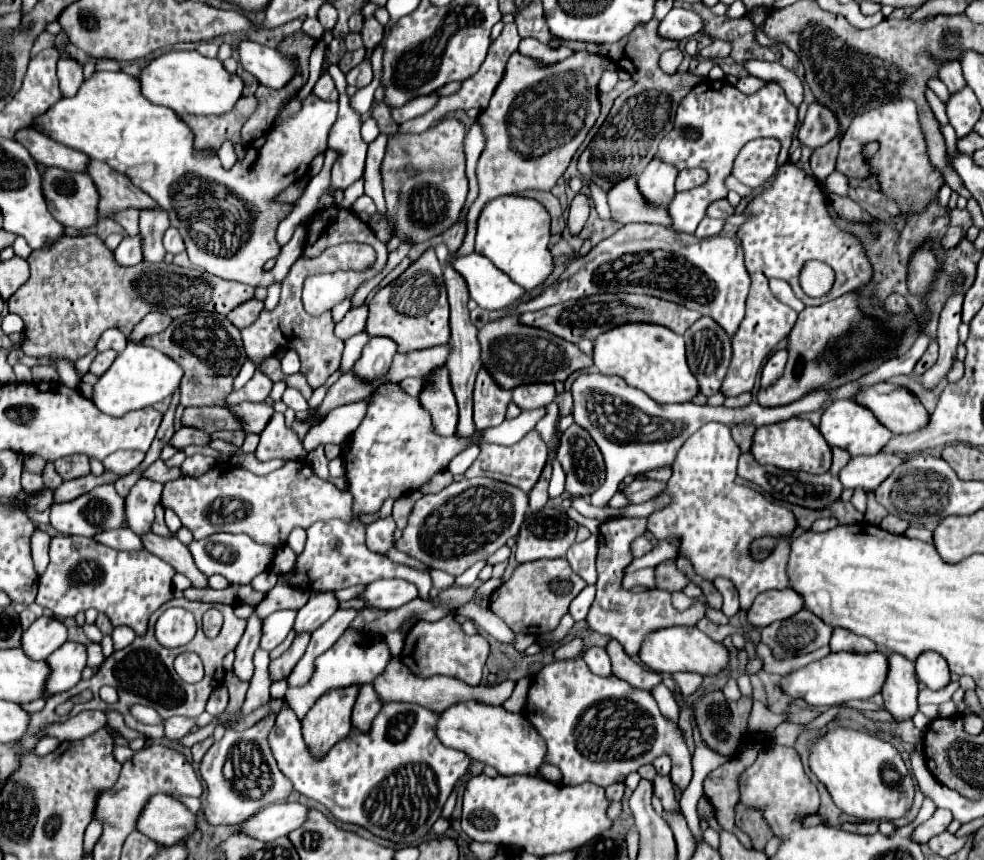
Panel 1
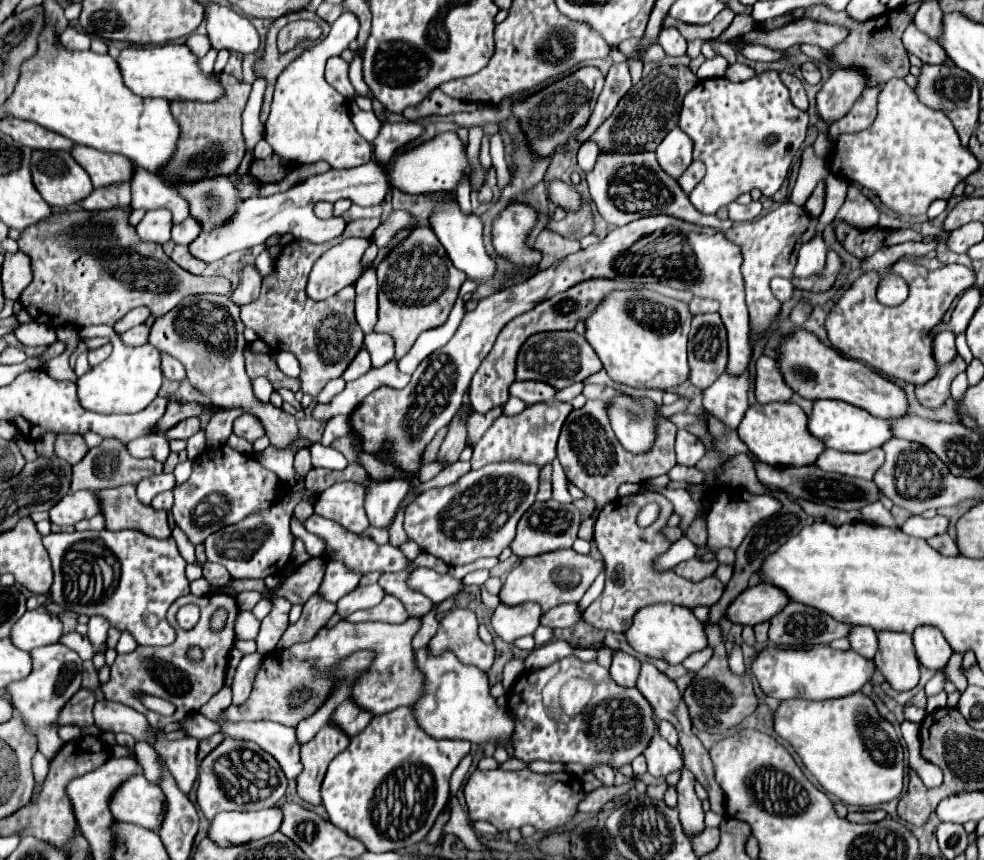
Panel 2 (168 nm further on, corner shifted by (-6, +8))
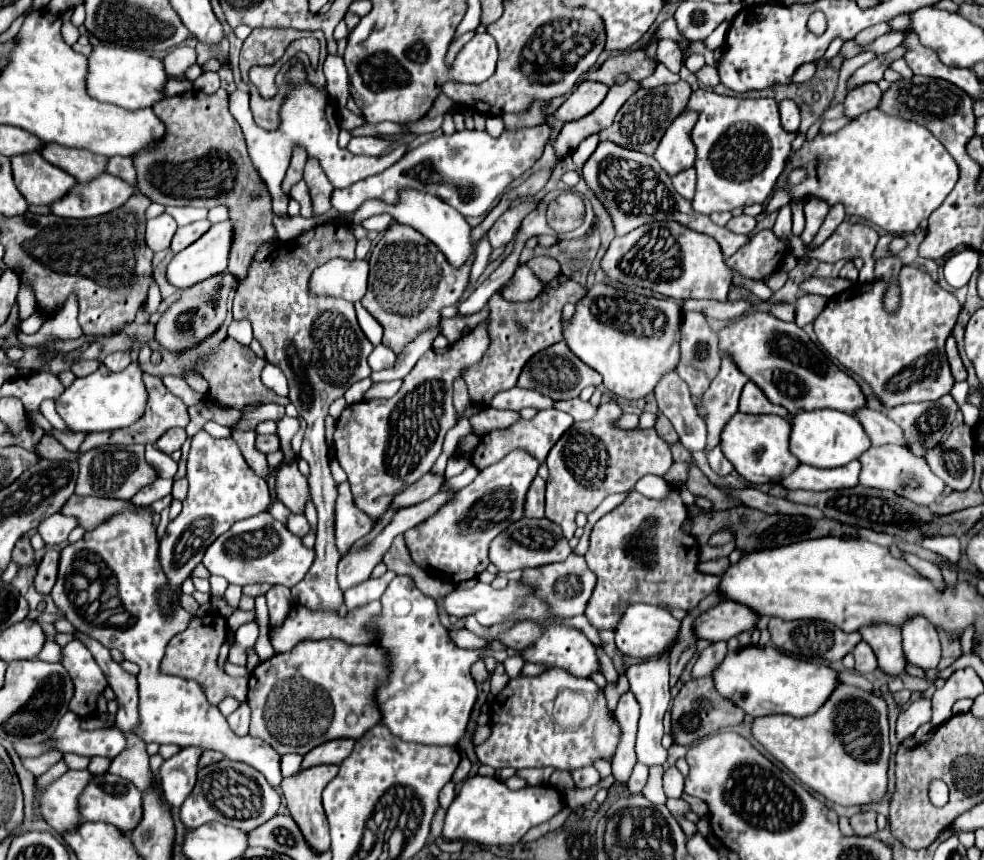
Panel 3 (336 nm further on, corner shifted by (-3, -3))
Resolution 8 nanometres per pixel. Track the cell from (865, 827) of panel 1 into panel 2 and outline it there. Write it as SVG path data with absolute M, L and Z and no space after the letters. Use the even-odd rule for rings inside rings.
M878 809L878 811L854 811L854 813L848 813L848 821L852 823L876 823L876 821L882 821L886 817L886 811Z

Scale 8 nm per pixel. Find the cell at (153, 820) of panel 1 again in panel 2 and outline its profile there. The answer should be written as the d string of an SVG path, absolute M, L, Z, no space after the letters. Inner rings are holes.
M132 775L112 793L110 811L118 821L136 823L140 827L158 831L160 819L164 819L164 793L154 783L150 783L144 775Z

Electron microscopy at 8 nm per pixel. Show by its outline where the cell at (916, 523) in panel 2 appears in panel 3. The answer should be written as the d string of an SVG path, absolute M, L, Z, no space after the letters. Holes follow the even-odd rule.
M933 536L933 538L923 538L921 546L927 550L933 550L945 558L949 558L951 562L959 560L961 554L961 544L957 536Z

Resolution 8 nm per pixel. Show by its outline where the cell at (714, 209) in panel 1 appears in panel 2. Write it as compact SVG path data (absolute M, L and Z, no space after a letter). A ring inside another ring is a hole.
M752 201L748 205L740 205L740 203L730 203L728 205L730 211L730 219L744 223L744 221L752 221L762 213L762 203L760 201Z

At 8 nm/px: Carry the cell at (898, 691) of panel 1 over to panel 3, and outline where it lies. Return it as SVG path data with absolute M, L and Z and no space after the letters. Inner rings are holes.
M877 624L877 626L863 626L861 630L863 640L873 648L877 656L877 666L881 672L889 676L905 674L907 658L903 652L901 630L891 624Z

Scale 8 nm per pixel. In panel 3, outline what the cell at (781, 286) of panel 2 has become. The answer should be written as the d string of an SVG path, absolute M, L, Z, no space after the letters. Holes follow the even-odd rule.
M745 280L745 286L749 288L749 292L751 294L755 294L757 298L761 298L761 300L771 300L771 296L773 296L773 292L769 290L769 286L765 286L765 282L749 282L749 280Z

